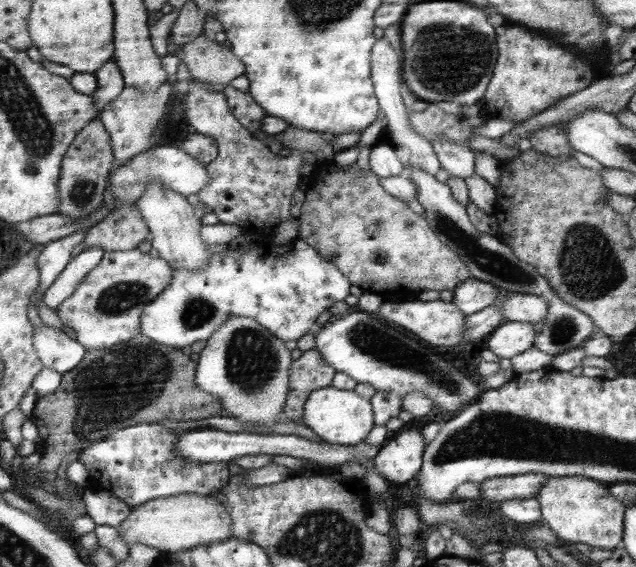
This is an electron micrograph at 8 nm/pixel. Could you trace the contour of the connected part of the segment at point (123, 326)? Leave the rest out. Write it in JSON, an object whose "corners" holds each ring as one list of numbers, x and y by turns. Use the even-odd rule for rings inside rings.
{"corners":[[139,249,104,252,98,265,79,283,79,286,57,308,57,316,62,324,74,332,76,341,89,350,109,349,113,345,129,341,141,332,142,310,170,284,173,268,166,259,152,258]]}

